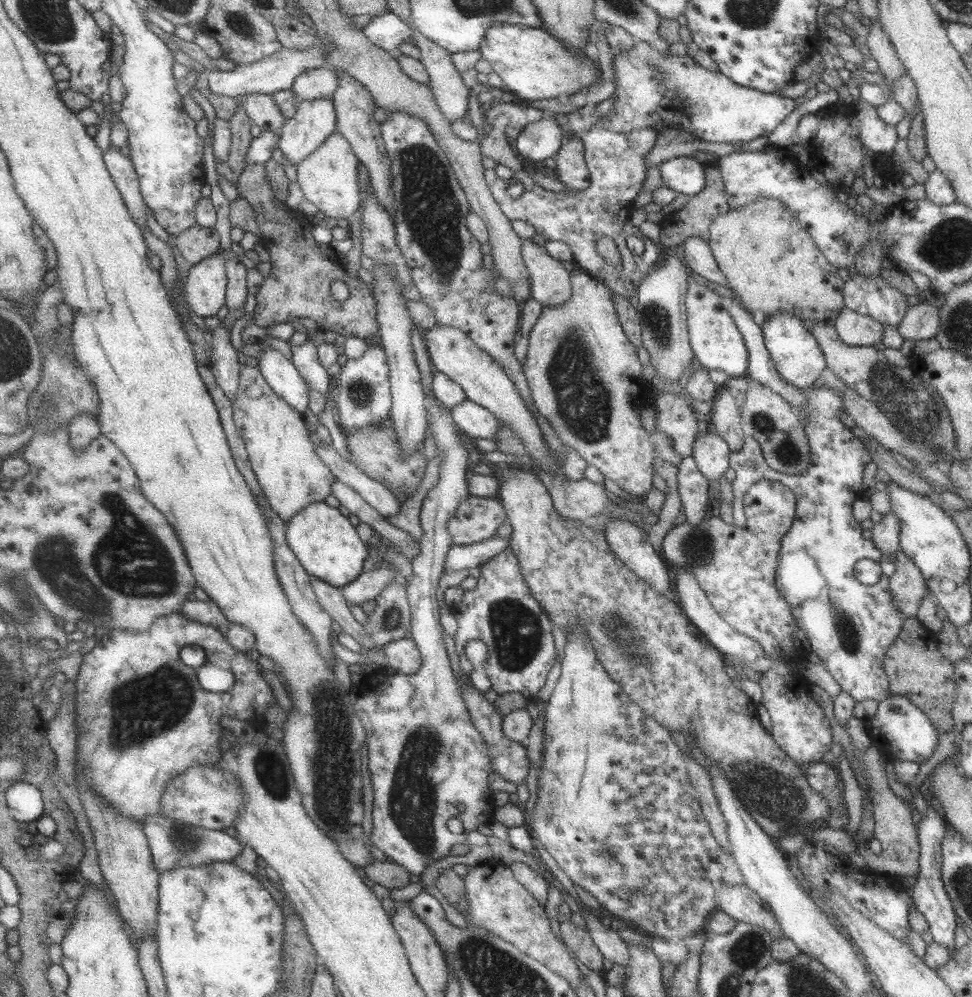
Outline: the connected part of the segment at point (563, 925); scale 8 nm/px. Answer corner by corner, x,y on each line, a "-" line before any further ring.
568,919
558,924
559,936
564,945
572,952
574,957
587,968
604,976
602,970
603,957
598,948
593,944
587,929
581,929

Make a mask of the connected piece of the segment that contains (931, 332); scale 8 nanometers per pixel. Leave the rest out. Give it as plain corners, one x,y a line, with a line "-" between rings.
923,302
908,306
896,330
904,340
934,338
939,322
939,310
935,305

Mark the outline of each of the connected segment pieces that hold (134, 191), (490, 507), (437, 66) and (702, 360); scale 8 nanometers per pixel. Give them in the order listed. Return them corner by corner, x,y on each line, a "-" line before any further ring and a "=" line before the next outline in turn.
110,149
104,154
105,167
116,184
117,191
123,196
124,205
128,209
132,220
140,231
148,230
145,224
145,206
142,194
139,191
137,176
135,175
131,159
127,155
119,153
116,149
=
473,495
468,496
466,500
462,500
457,509
449,515
449,521
445,525
445,530
449,533
451,538
451,546
467,546
489,539
495,530
506,522
506,515
503,505
496,497
481,498
=
417,30
411,32
413,45
419,49
418,62
423,64
427,72
429,83
435,104
447,122
455,122
459,118
467,118
467,102
469,89
462,82
462,78
457,73
450,53
423,38
=
688,279
684,305
688,341
697,362
707,370
723,371
728,377
741,377
747,368
747,351
741,333
727,310
721,307
721,297
709,287

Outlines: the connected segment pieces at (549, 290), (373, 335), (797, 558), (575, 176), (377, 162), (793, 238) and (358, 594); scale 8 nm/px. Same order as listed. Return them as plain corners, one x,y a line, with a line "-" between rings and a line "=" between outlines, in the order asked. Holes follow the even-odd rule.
531,238
523,239
520,253
528,272
530,298
533,298
542,306
557,306
571,298
570,272
559,263
560,260
547,255
543,246
535,245
=
295,211
288,220
282,220
272,223
262,214
255,212
256,223
262,232
260,250
271,265
267,278
262,280
257,292
256,303
254,306
253,318
251,323
266,327
272,324
292,323
300,318
309,318
315,321
318,331
331,330
341,335
341,338
363,338
369,343
379,346
378,326
375,323
374,300
369,286
359,278
351,278
347,275
344,268
341,268
337,262
329,260
324,254
319,252
319,248
311,236
311,228
307,216
-
332,280
342,280
348,286
348,297
344,302
337,302
329,295
329,283
=
808,387
803,390
807,397
806,406
802,408
804,431
809,445
809,466
801,474
783,474
772,472
763,461
762,452
757,441
750,436
744,438
743,446
738,451
729,453
728,463
735,472
735,478
730,482
732,495
731,504
732,526
745,526
745,515
742,507
742,498
748,488
760,480
773,480
785,485
796,500
795,516
791,527
781,538
780,550
777,554
777,568
775,568
775,587
781,597
787,601
791,616
796,627
803,632
811,651
817,655
823,667
840,686
841,692
847,692
854,703
863,702
867,698
881,702
890,695
888,678
883,669
886,651
899,634
903,616
896,608
888,590
888,578
881,577
877,584
864,586
855,579
853,566
860,559
869,559
879,563
883,556
875,548
871,540
861,536
860,524
855,521
851,513
851,504
863,494
861,475
863,467
871,461
869,453
864,449
860,439
851,433
849,427
839,421
839,410
844,411
840,396
831,388
=
572,133
569,141
561,145
555,156
557,179
572,190
589,187
589,174
584,161
584,146
581,139
=
339,69
334,71
337,74
337,89
333,92
331,99
335,108
336,131
350,144
358,162
363,164
363,167
367,170
371,191
373,191
372,195
375,200
382,206
389,218
394,220
395,203
393,191
391,190
391,176
388,171
389,160
383,146
380,124
373,119
373,112
375,112
376,108
374,101
367,89
356,79
351,78
351,76
=
760,198
755,202
750,202
747,206
741,206
740,208
734,208
728,210
725,214
718,214
709,225
708,228
708,245
709,250
712,252
713,258
717,263
718,269
724,274
726,278
726,286
731,290
736,300
745,306
747,312
753,313
755,310
761,310
761,312
774,313
775,311
789,312
793,316
801,320
811,319
832,322
835,316
839,314
838,310
844,306
842,288
844,287
844,281
837,275
836,268
831,266
827,259
821,254
821,251
816,247
814,240
802,229
797,226
795,218
790,215
790,212
782,205
782,202
774,200
774,198
=
389,563
377,564
375,570
361,572
352,582
341,587
341,595
347,606
352,604
361,605
366,600
374,600
381,594
381,590
397,578
397,570

